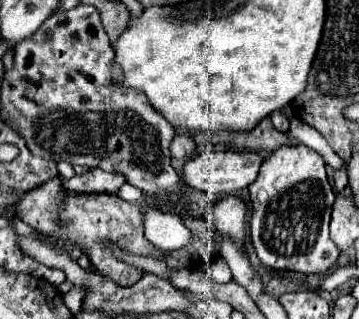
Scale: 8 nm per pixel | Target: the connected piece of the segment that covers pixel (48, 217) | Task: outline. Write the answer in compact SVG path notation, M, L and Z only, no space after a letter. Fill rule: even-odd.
M52 178L50 182L46 182L44 186L38 186L30 192L24 194L24 198L20 198L20 202L16 204L18 208L18 214L20 218L30 224L34 230L38 232L44 232L48 236L54 236L58 240L68 240L76 246L80 246L88 256L90 256L90 262L92 262L92 268L98 270L98 274L106 274L106 278L114 278L114 282L118 282L120 286L132 286L134 282L138 282L146 272L144 270L138 270L136 266L130 266L126 262L122 262L112 250L108 244L116 244L122 252L130 252L130 254L138 254L138 256L154 256L158 260L164 260L170 268L174 270L182 270L182 268L198 268L206 258L208 260L214 260L218 258L218 242L202 242L202 238L194 238L192 234L192 240L188 246L180 248L180 250L174 250L174 252L164 252L160 248L156 248L154 244L150 244L144 236L144 210L140 204L134 204L134 202L126 202L122 200L120 196L112 196L112 194L70 194L68 190L62 190L62 178Z

